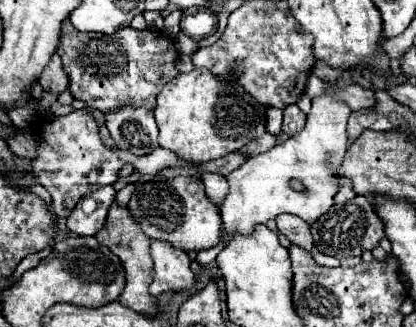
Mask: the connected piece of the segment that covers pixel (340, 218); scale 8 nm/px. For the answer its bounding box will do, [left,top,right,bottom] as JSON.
[311,196,385,260]

